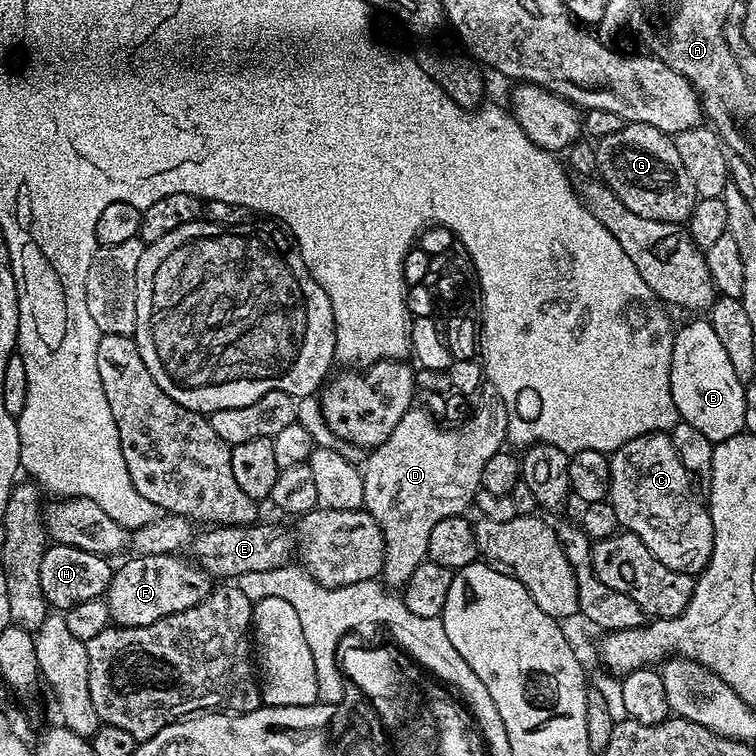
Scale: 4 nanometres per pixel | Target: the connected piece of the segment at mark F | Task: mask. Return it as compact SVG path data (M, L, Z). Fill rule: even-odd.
M180 554L133 555L132 560L117 567L106 593L111 623L122 628L150 626L150 622L190 610L190 606L198 606L198 602L205 600L214 587L213 581L195 562L182 557Z

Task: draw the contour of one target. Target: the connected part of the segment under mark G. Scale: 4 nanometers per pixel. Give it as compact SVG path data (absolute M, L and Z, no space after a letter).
M625 123L618 134L606 134L595 145L598 176L627 209L642 218L683 225L697 202L694 182L678 158L676 141L654 126Z

